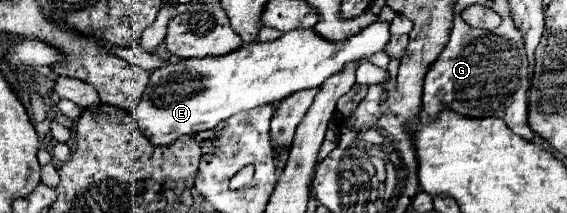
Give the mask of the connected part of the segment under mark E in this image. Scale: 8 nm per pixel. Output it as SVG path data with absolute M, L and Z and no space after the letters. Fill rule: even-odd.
M374 22L346 42L328 42L314 30L292 30L274 42L242 44L236 52L218 58L172 58L150 76L150 84L134 108L136 128L154 146L168 146L184 134L216 128L230 116L262 104L274 104L286 96L320 86L328 76L342 70L346 62L368 58L390 40L388 22ZM182 80L200 80L198 88L184 88Z

